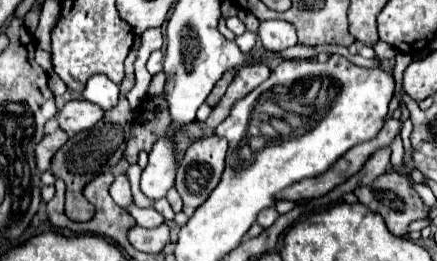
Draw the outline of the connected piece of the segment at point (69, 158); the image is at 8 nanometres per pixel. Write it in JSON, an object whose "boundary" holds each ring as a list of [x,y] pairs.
{"boundary":[[[136,36],[134,40],[134,46],[124,62],[124,80],[120,84],[120,92],[122,92],[122,98],[118,102],[116,108],[104,112],[104,118],[102,122],[98,122],[94,128],[90,130],[84,130],[84,132],[78,132],[74,134],[58,152],[56,156],[52,158],[52,166],[50,166],[50,172],[64,180],[66,184],[66,216],[70,216],[70,220],[76,220],[76,222],[88,222],[90,216],[94,216],[94,206],[84,198],[82,190],[86,186],[86,182],[90,182],[90,178],[96,178],[96,174],[104,174],[104,172],[110,172],[118,160],[122,158],[124,154],[124,148],[126,148],[126,142],[130,138],[130,128],[132,128],[132,108],[126,100],[126,92],[134,86],[134,58],[136,58],[136,50],[140,46],[140,36]]]}

